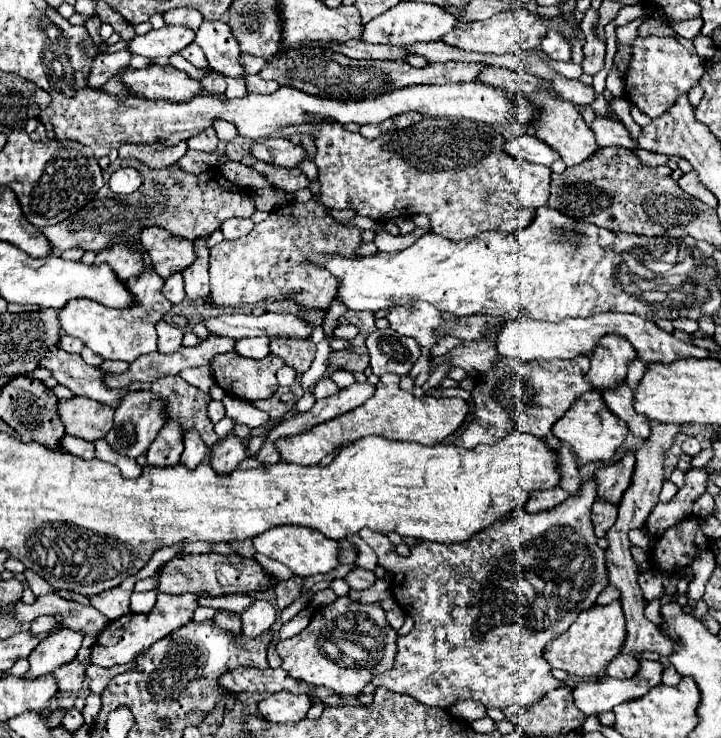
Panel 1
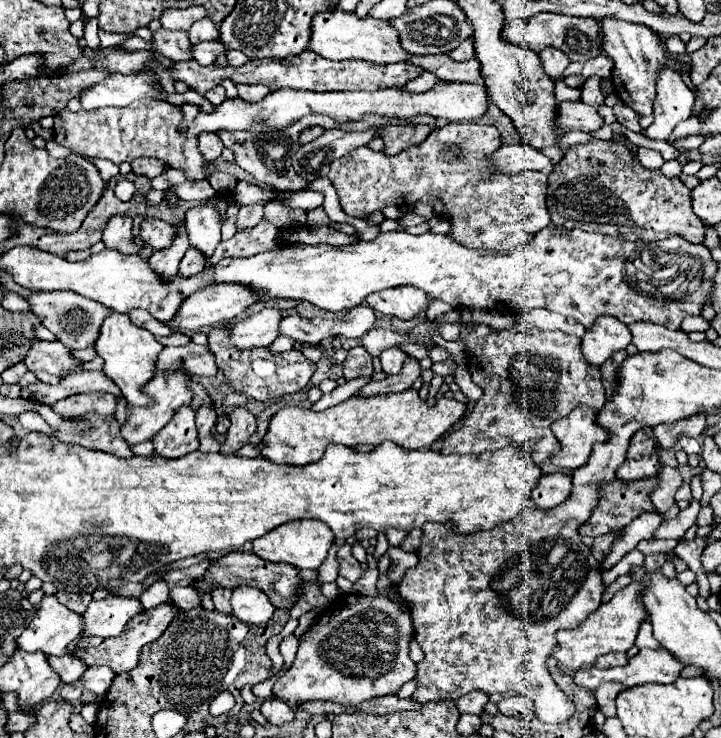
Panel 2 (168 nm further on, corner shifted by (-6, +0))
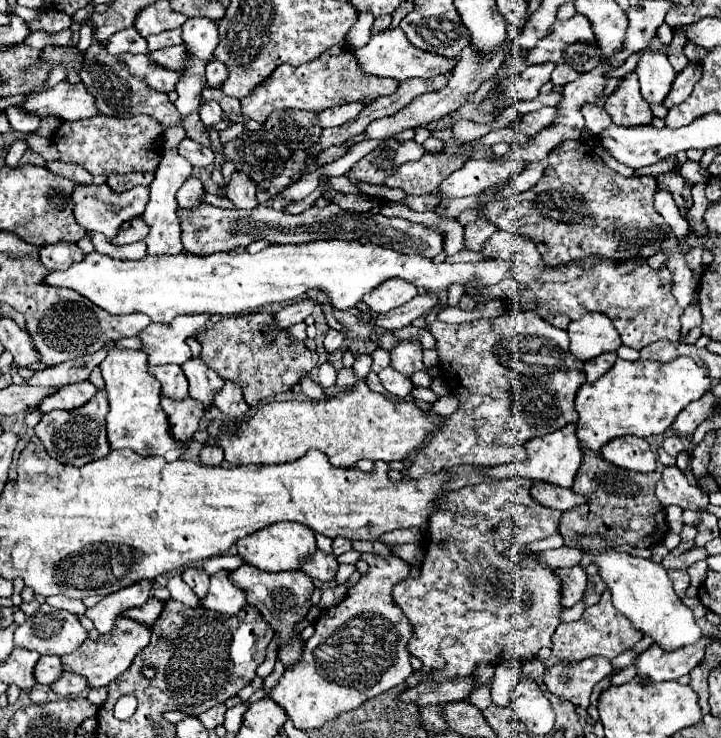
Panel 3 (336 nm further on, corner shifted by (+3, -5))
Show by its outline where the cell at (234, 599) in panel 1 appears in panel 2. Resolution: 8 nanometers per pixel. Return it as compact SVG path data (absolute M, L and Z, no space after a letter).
M176 586L170 590L170 598L168 602L172 602L178 610L188 610L188 608L194 608L200 604L200 598L196 594L196 590L192 586Z

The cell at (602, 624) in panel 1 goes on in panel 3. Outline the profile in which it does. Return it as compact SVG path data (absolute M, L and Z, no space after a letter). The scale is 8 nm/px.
M605 591L595 607L587 607L583 617L573 623L561 623L553 633L553 655L565 663L577 663L593 655L603 655L615 659L619 653L631 649L643 635L631 627L627 617L623 617L611 603L611 593Z

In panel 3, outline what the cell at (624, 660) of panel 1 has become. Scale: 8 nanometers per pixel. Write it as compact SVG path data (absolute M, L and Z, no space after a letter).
M589 657L577 665L551 665L545 673L545 685L561 699L573 701L577 707L587 709L593 687L613 673L611 661L605 657Z

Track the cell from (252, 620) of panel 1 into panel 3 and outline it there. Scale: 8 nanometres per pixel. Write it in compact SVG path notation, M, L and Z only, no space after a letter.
M219 571L219 573L211 575L209 593L201 601L201 605L211 609L211 611L235 617L235 615L239 615L239 611L243 611L247 607L247 601L245 601L243 589L231 585L229 573L227 571Z

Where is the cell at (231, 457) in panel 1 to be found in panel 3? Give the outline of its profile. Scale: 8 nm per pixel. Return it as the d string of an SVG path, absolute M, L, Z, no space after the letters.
M225 381L223 393L219 393L219 397L215 397L215 407L219 407L219 411L223 415L233 417L233 419L243 419L249 411L249 405L245 403L241 389L231 381Z

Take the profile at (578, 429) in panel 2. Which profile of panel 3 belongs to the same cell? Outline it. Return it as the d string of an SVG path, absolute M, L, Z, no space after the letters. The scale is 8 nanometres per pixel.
M567 423L565 427L547 433L543 437L535 437L527 441L525 445L529 457L527 461L521 463L509 463L509 465L499 465L499 467L485 467L483 471L495 479L507 479L507 477L527 477L531 481L547 481L559 487L571 487L575 473L579 471L579 465L583 463L583 451L579 449L579 441L575 437L575 423Z

